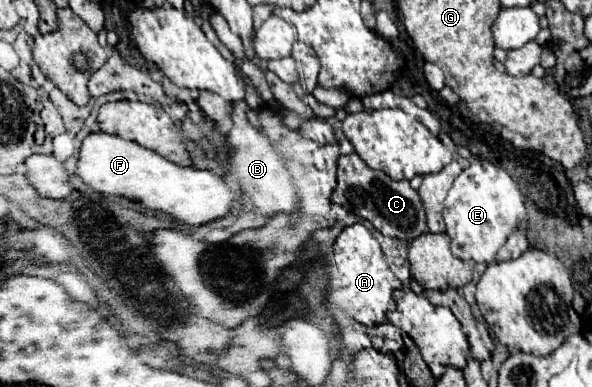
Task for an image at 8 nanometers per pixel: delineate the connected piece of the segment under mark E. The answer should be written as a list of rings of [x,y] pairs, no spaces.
[[[500,156],[500,167],[486,162],[486,160],[472,160],[470,166],[466,170],[460,172],[460,176],[454,180],[446,200],[444,200],[444,222],[446,222],[446,234],[450,236],[450,248],[452,254],[456,254],[458,258],[464,260],[474,260],[480,264],[490,264],[496,256],[496,252],[500,250],[500,246],[506,242],[508,234],[516,230],[518,222],[524,220],[524,200],[522,194],[518,190],[519,184],[516,178],[508,176],[502,168],[502,156]]]

